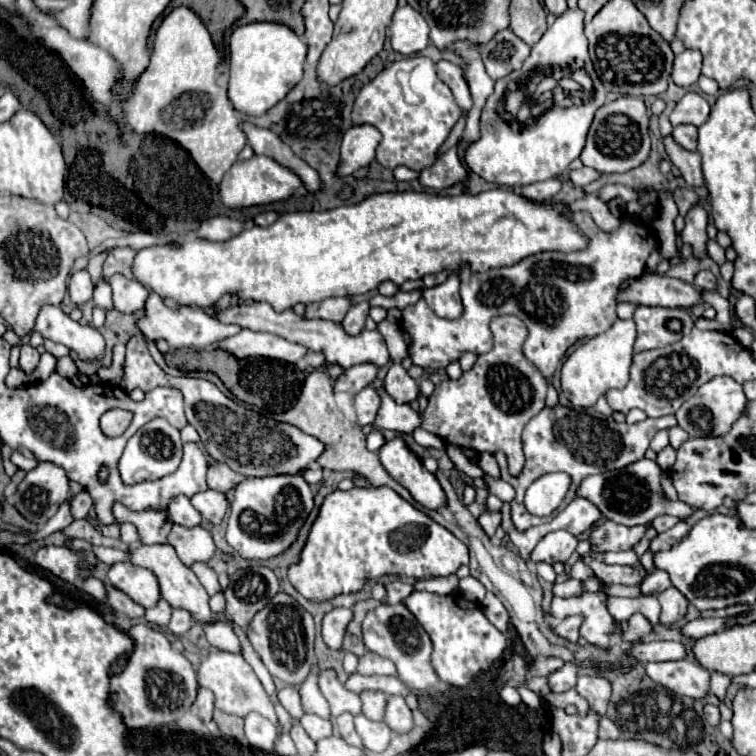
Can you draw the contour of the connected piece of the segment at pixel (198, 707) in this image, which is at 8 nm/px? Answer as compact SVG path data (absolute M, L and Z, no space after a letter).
M199 688L197 692L197 700L191 706L191 712L195 716L199 716L201 720L209 722L213 716L213 692L209 692L207 688Z

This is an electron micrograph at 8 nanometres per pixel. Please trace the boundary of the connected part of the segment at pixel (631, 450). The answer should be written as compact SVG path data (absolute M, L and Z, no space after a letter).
M561 404L549 408L545 406L523 430L523 442L525 442L525 468L523 472L515 478L509 474L507 470L507 460L505 460L505 454L503 452L495 452L495 460L501 468L501 478L505 482L509 482L517 496L515 500L511 502L511 518L513 518L513 524L517 526L517 530L527 530L531 526L537 526L537 524L543 524L547 518L539 518L539 516L533 516L525 510L523 506L523 494L525 490L529 488L531 482L535 482L539 476L543 474L549 474L549 472L567 472L571 474L573 478L573 484L561 504L561 508L565 508L573 498L575 498L575 492L577 488L581 486L581 482L587 478L587 476L593 476L593 474L603 474L603 472L613 472L613 470L619 470L619 468L625 468L637 460L641 460L649 448L649 442L651 438L663 430L663 428L671 428L675 426L677 420L675 416L661 416L661 418L647 418L643 422L637 422L637 424L617 424L611 416L609 418L595 418L595 416L589 416L585 414L583 410L573 410L573 408L565 408Z

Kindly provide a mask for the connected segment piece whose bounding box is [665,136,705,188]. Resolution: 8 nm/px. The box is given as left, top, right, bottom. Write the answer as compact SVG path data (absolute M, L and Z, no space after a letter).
M671 136L665 138L665 148L667 148L667 154L669 154L671 162L681 170L685 182L691 188L701 188L705 184L703 172L701 172L701 154L681 148Z

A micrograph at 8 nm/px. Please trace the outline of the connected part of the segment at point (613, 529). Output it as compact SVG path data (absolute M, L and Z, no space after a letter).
M605 520L591 530L589 542L595 552L631 550L645 536L645 530L647 530L647 524L623 526L613 520Z

